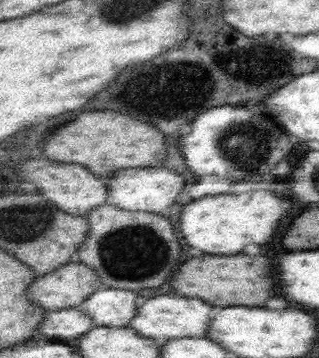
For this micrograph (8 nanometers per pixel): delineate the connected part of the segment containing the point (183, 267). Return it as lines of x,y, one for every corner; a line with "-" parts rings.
204,254
190,258
178,266
178,272
170,278
170,288
177,297
200,298
212,306
258,306
272,296
272,262
264,256
214,256

